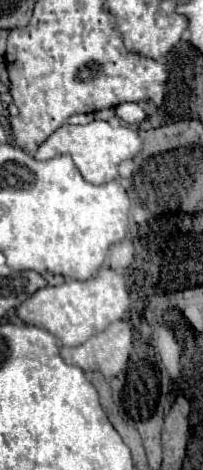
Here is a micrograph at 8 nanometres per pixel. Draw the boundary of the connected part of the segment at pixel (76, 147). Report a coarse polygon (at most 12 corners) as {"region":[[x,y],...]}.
{"region":[[94,120],[60,126],[36,160],[70,154],[86,182],[118,180],[142,138],[128,126]]}

